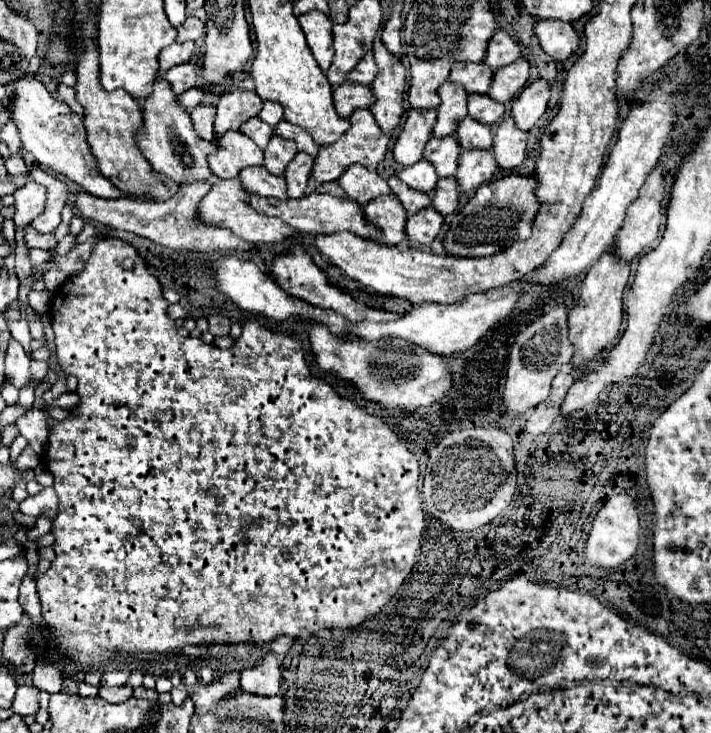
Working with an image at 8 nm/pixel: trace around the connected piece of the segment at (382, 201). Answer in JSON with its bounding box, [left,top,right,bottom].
[363,194,407,246]

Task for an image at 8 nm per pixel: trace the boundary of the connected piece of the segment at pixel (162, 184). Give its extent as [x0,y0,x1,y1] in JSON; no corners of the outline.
[75,14,179,202]

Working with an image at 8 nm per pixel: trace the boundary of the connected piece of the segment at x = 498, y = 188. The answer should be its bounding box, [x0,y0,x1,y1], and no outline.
[443,172,539,256]

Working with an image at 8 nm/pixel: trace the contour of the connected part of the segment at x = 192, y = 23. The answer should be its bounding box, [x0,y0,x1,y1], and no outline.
[177,18,205,42]

